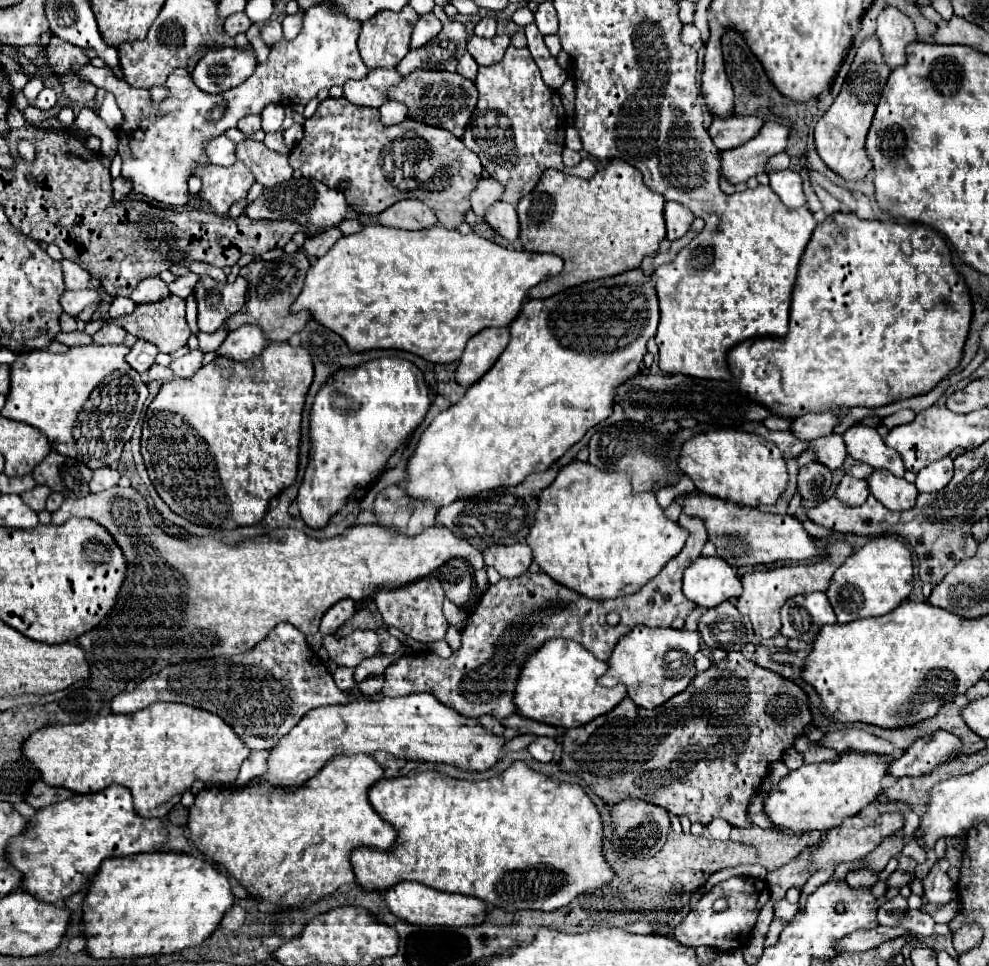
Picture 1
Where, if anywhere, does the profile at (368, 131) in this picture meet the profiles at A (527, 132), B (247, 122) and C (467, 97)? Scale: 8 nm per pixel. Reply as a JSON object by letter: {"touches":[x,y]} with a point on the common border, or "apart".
{"A":{"touches":[473,152]},"B":"apart","C":{"touches":[435,126]}}

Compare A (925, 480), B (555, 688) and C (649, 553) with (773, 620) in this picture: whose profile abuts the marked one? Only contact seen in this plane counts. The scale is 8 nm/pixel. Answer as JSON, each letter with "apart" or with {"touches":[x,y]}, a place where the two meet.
{"A":"apart","B":"apart","C":"apart"}

